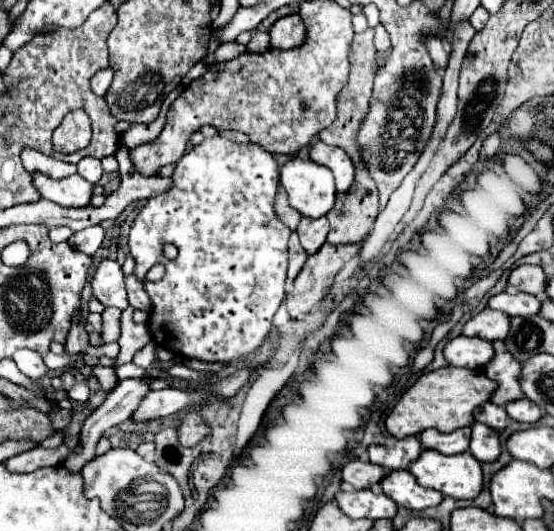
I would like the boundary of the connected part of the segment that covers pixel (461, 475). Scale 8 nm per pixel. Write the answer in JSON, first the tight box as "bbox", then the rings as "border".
{"bbox":[408,448,482,498],"border":[[[424,448],[422,454],[410,462],[408,470],[412,472],[412,476],[420,486],[434,488],[450,498],[476,498],[482,490],[482,468],[480,468],[480,462],[474,460],[474,456],[470,456],[470,452],[446,456]]]}

